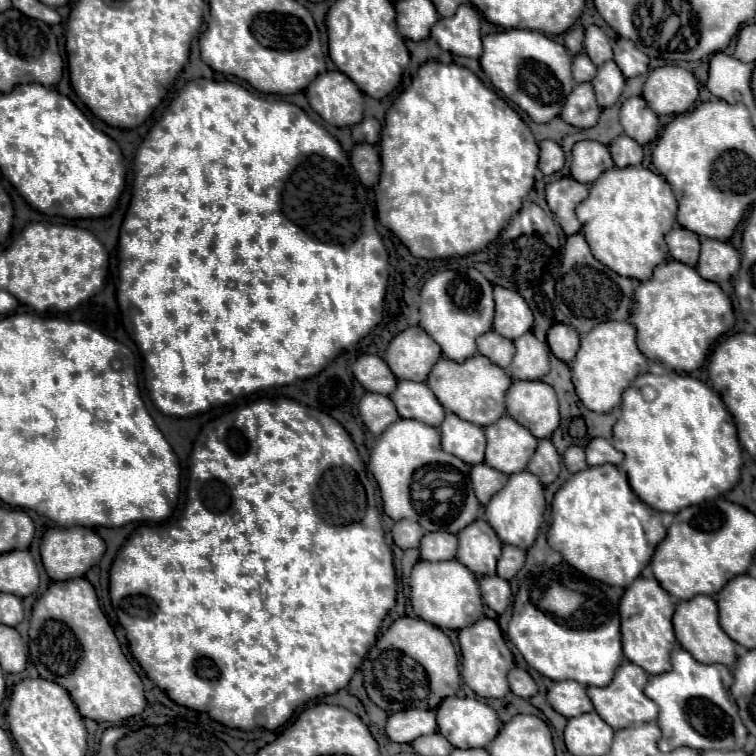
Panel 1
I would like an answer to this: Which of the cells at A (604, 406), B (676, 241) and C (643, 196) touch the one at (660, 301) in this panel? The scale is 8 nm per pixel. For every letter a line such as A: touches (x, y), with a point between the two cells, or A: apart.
A: touches (636, 342)
B: touches (682, 262)
C: touches (653, 271)

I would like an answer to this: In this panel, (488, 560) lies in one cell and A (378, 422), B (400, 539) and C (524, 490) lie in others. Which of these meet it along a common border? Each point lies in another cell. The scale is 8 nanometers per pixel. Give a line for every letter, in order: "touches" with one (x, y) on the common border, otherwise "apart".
A: apart
B: apart
C: touches (492, 528)

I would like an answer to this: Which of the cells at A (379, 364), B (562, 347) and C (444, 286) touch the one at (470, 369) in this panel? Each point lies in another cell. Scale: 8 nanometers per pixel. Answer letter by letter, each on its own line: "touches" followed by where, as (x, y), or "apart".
A: apart
B: apart
C: touches (458, 360)

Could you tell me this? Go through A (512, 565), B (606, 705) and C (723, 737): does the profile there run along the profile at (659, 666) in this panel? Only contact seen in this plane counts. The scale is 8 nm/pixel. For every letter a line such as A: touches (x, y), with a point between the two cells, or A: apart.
A: apart
B: touches (637, 665)
C: touches (670, 663)

